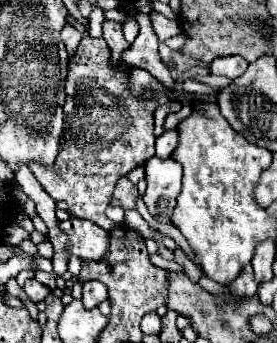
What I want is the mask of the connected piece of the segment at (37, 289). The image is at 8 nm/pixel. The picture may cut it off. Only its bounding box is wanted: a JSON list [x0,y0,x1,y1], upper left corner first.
[24,278,64,302]

